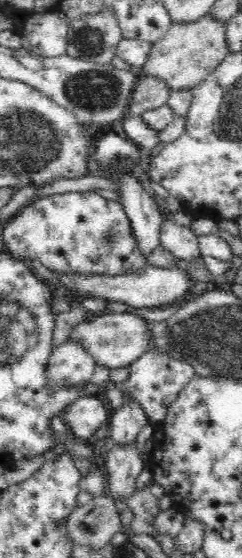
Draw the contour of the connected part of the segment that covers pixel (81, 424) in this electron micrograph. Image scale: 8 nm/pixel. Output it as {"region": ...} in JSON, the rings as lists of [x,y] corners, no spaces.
{"region":[[[89,392],[66,408],[62,415],[66,426],[78,441],[86,441],[93,438],[97,430],[102,426],[109,426],[109,410],[105,402]]]}

